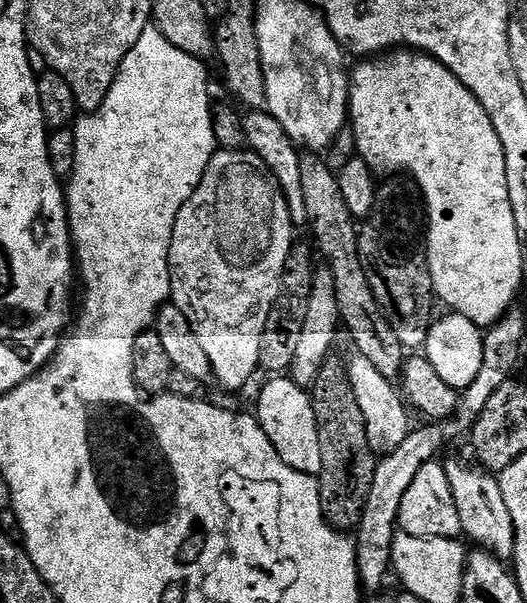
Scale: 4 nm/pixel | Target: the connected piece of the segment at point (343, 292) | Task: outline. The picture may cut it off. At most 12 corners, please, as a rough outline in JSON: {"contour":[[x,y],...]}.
{"contour":[[299,165],[307,224],[357,354],[399,378],[406,350],[360,258],[338,176]]}

